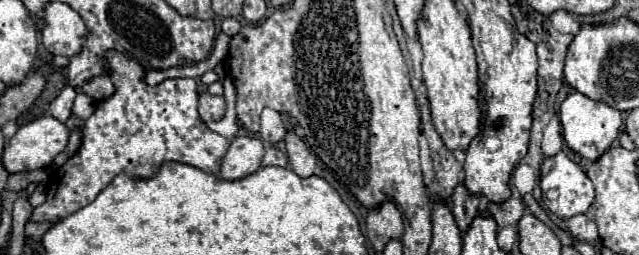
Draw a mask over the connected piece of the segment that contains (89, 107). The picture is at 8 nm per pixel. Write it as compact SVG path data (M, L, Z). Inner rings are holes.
M79 94L75 98L75 106L73 106L73 114L77 114L79 118L87 120L91 114L95 112L95 100L87 94Z

